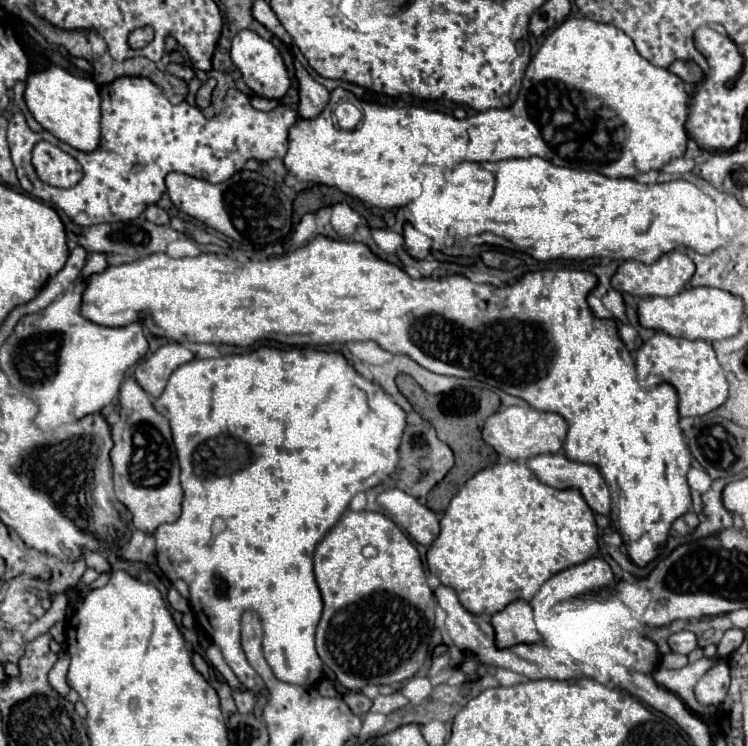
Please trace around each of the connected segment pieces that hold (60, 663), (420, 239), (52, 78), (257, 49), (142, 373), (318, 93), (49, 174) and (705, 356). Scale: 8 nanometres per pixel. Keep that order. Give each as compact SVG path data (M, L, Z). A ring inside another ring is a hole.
M60 651L60 655L58 655L58 661L56 661L56 665L50 669L50 673L48 673L48 681L50 681L50 685L64 697L64 699L68 699L70 703L76 703L78 701L78 693L72 689L72 687L68 687L68 683L66 683L66 673L68 673L68 653L66 651Z
M404 223L404 247L414 259L424 259L430 253L432 239L420 231L416 231L410 223Z
M50 67L50 69L28 75L24 101L32 117L46 131L50 131L56 139L86 153L98 147L100 143L100 95L98 95L98 87L94 81L76 77L62 67Z
M238 33L232 39L229 53L232 63L241 72L242 78L248 87L254 89L256 95L270 97L270 99L280 99L280 97L286 95L286 91L290 87L290 76L278 49L272 43L264 41L256 33ZM266 89L268 89L268 95L266 95Z
M166 343L162 345L158 351L154 351L150 355L150 359L144 359L138 363L136 371L134 371L134 377L138 381L138 385L152 397L160 397L160 393L164 391L164 385L170 377L170 373L196 359L196 355L186 349L184 345L180 343Z
M294 59L294 77L298 81L298 95L300 95L298 115L302 119L318 117L324 111L324 107L328 105L328 101L330 101L328 89L324 85L316 83L296 59Z
M44 143L44 161L40 179L54 187L74 187L82 177L78 161L52 143Z
M654 333L636 353L636 375L644 389L658 383L672 383L680 397L682 417L706 415L728 401L728 381L708 341L686 341L668 333Z

